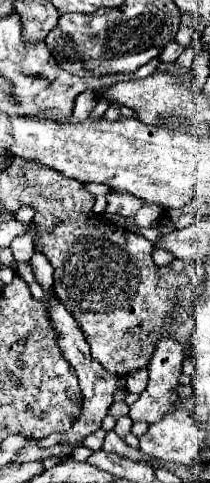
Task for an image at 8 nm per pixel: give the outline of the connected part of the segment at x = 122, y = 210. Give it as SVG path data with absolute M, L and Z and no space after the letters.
M109 189L107 193L107 213L119 213L119 215L135 215L141 207L143 207L143 199L127 193L127 191L119 191L119 189Z

